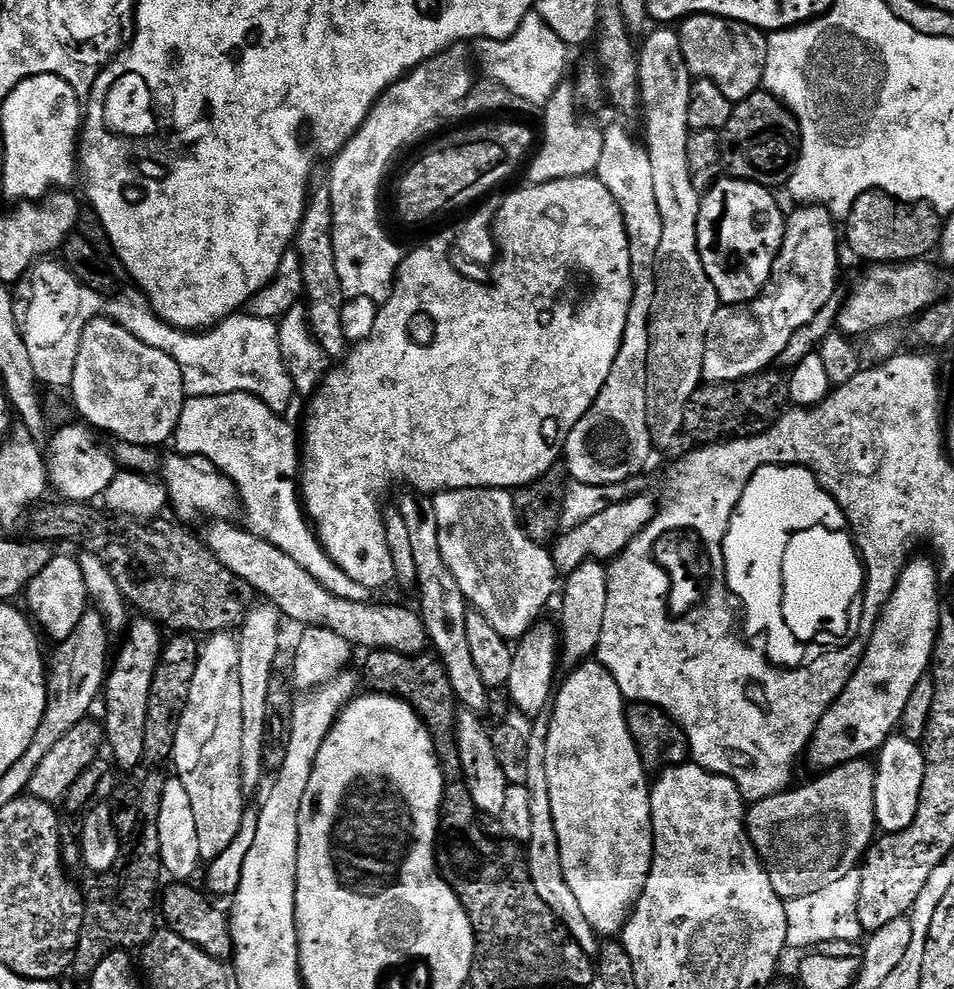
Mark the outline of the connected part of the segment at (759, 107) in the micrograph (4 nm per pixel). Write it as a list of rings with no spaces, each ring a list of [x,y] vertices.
[[[758,90],[739,101],[730,114],[730,122],[719,133],[723,167],[729,177],[737,180],[783,185],[800,155],[800,125],[796,117],[767,90]]]

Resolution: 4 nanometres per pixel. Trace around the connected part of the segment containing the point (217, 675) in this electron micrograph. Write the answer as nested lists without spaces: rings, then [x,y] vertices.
[[[222,631],[209,635],[208,641],[203,641],[196,658],[190,698],[180,715],[171,758],[171,763],[176,764],[175,775],[186,786],[190,806],[194,806],[194,826],[198,826],[198,846],[204,858],[219,856],[230,842],[234,842],[246,807],[246,793],[242,786],[242,682],[238,680],[240,645],[235,635],[228,635],[227,631]]]

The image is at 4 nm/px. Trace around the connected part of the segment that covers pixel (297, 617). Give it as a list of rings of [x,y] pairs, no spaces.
[[[218,520],[209,525],[209,528],[202,533],[202,539],[208,545],[209,550],[216,555],[218,562],[222,562],[222,566],[226,566],[235,576],[245,580],[259,595],[261,592],[264,595],[261,597],[267,603],[273,604],[280,611],[281,617],[288,619],[289,616],[294,623],[300,624],[299,626],[316,625],[329,628],[353,646],[361,644],[364,650],[389,648],[391,652],[404,652],[408,656],[415,656],[429,647],[428,631],[419,611],[412,609],[411,612],[410,609],[399,608],[396,604],[367,604],[364,600],[347,600],[346,597],[340,596],[341,594],[326,590],[326,586],[322,586],[314,577],[306,574],[306,570],[298,566],[298,562],[294,562],[290,554],[282,554],[278,546],[258,538],[253,532],[243,527],[235,528],[235,523],[227,520]]]

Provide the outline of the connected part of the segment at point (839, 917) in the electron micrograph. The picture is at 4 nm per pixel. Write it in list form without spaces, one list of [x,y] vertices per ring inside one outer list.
[[[852,872],[829,887],[815,891],[814,894],[800,896],[784,905],[787,916],[787,945],[792,949],[806,948],[824,944],[827,940],[856,940],[862,936],[858,922],[858,890],[860,873]]]

